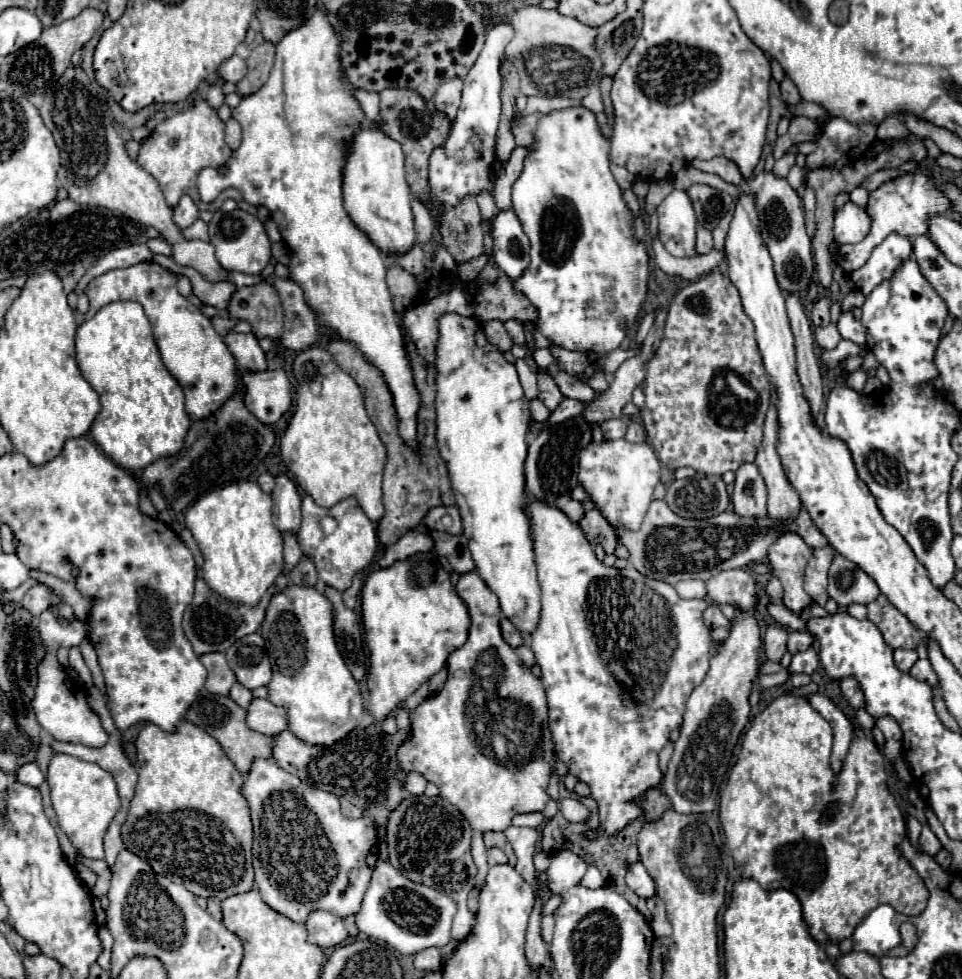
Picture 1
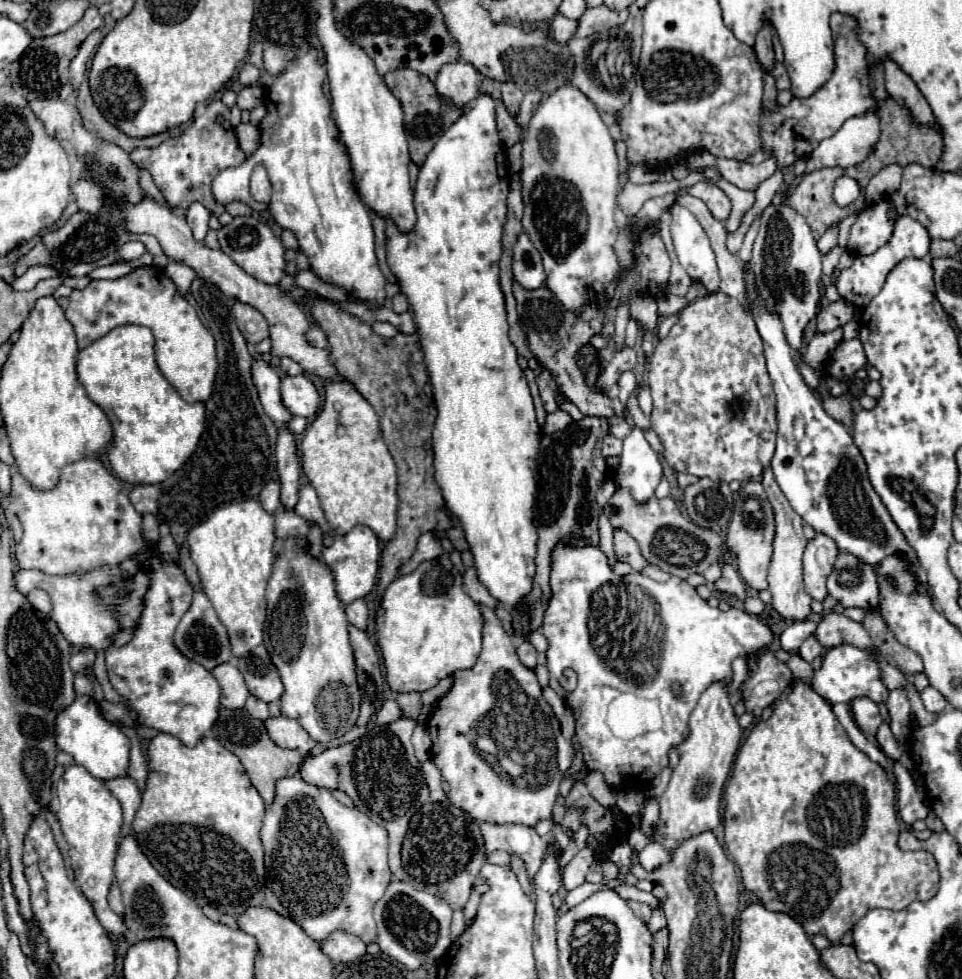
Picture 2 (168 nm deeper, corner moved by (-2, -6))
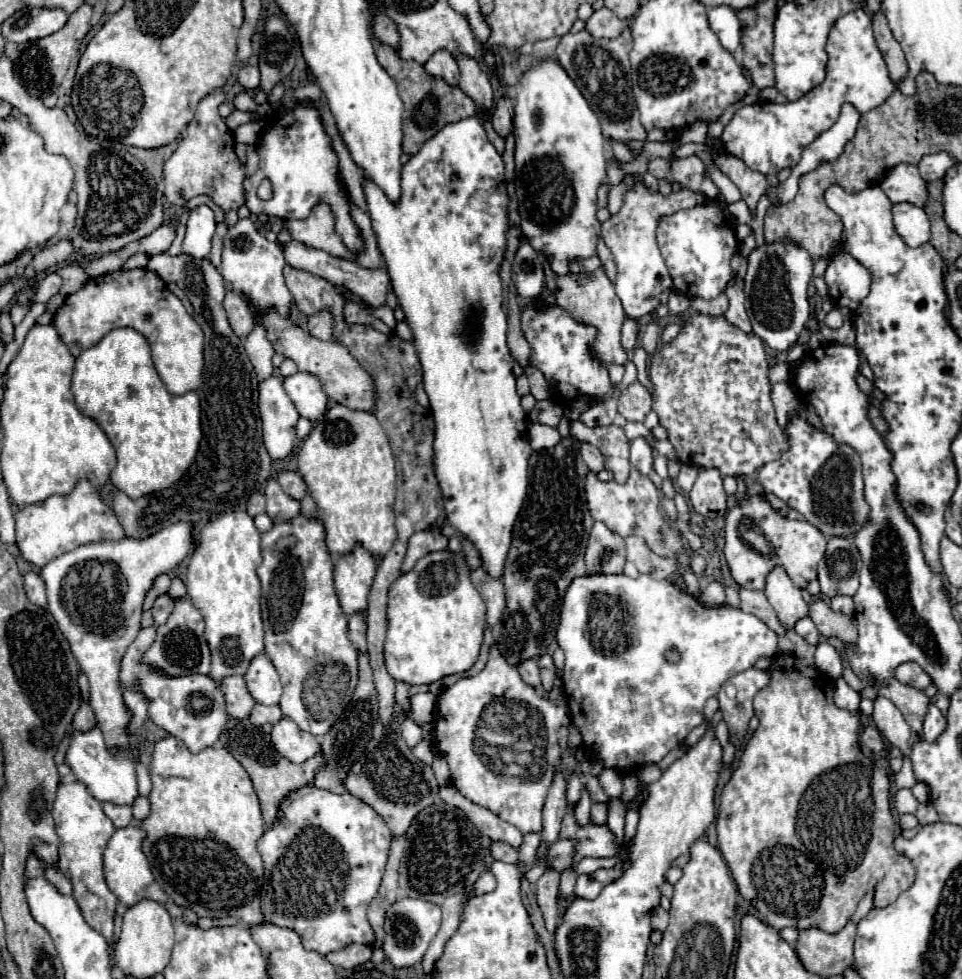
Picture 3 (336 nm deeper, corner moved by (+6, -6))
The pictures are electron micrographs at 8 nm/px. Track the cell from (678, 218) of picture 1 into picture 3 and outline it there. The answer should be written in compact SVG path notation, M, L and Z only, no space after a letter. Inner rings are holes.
M705 203L663 217L657 231L657 243L669 267L675 289L687 297L713 299L723 291L727 279L733 277L729 259L739 249L739 239L735 237L735 227L727 209L723 211Z

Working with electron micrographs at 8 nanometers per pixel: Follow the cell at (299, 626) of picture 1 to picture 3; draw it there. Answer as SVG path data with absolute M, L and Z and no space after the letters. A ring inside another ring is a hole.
M303 515L273 525L271 531L261 535L261 555L263 563L257 575L263 589L265 653L283 683L279 707L299 729L317 737L325 735L343 713L347 691L357 685L357 649L347 637L347 615L335 595L333 559L325 547L323 525ZM285 535L293 535L297 543L275 555L273 545Z

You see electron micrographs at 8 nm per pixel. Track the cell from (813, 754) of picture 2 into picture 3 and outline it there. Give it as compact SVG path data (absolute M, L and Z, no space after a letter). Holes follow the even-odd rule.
M775 655L771 669L771 683L769 687L761 689L755 699L753 699L753 707L755 707L755 715L759 717L759 727L753 731L753 735L749 737L737 767L731 773L731 779L727 781L727 785L721 791L721 803L717 812L717 835L719 835L719 851L723 858L727 861L733 879L739 887L739 893L743 899L751 901L757 911L761 913L761 917L775 929L783 929L783 927L795 927L795 929L809 929L809 927L817 927L821 931L827 933L837 933L841 931L847 921L851 919L853 911L857 909L857 903L869 893L873 891L873 905L875 907L887 907L891 905L903 891L907 891L913 881L915 881L915 865L911 859L907 859L905 855L901 855L895 847L893 847L893 839L895 839L895 821L891 815L891 803L889 803L889 777L887 771L877 767L871 759L867 759L861 749L859 749L859 729L861 729L861 719L855 713L837 709L833 703L833 691L835 691L835 681L829 675L823 675L823 671L813 669L813 667L805 667L799 657L795 655Z

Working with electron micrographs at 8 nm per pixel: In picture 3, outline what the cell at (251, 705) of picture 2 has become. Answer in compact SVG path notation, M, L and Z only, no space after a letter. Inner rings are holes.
M257 703L253 707L251 715L249 715L249 721L255 723L257 727L261 727L265 723L277 723L281 717L283 717L283 713L281 713L281 709L277 705L275 707L267 707L267 705L259 705Z

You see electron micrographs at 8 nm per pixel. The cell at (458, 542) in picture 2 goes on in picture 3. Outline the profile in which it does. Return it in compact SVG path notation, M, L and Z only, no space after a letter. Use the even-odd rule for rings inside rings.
M465 539L463 541L463 553L465 553L465 559L467 559L467 565L471 567L471 569L475 569L475 567L479 567L481 565L481 559L479 559L479 553L475 551L475 547Z

